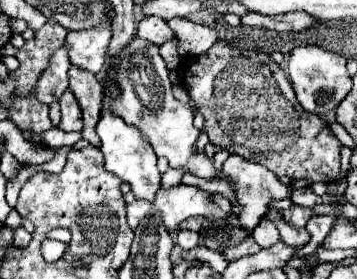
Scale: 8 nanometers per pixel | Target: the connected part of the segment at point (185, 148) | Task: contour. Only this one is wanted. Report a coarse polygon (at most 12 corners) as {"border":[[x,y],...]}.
{"border":[[137,39],[113,111],[169,167],[215,179],[159,47]]}

